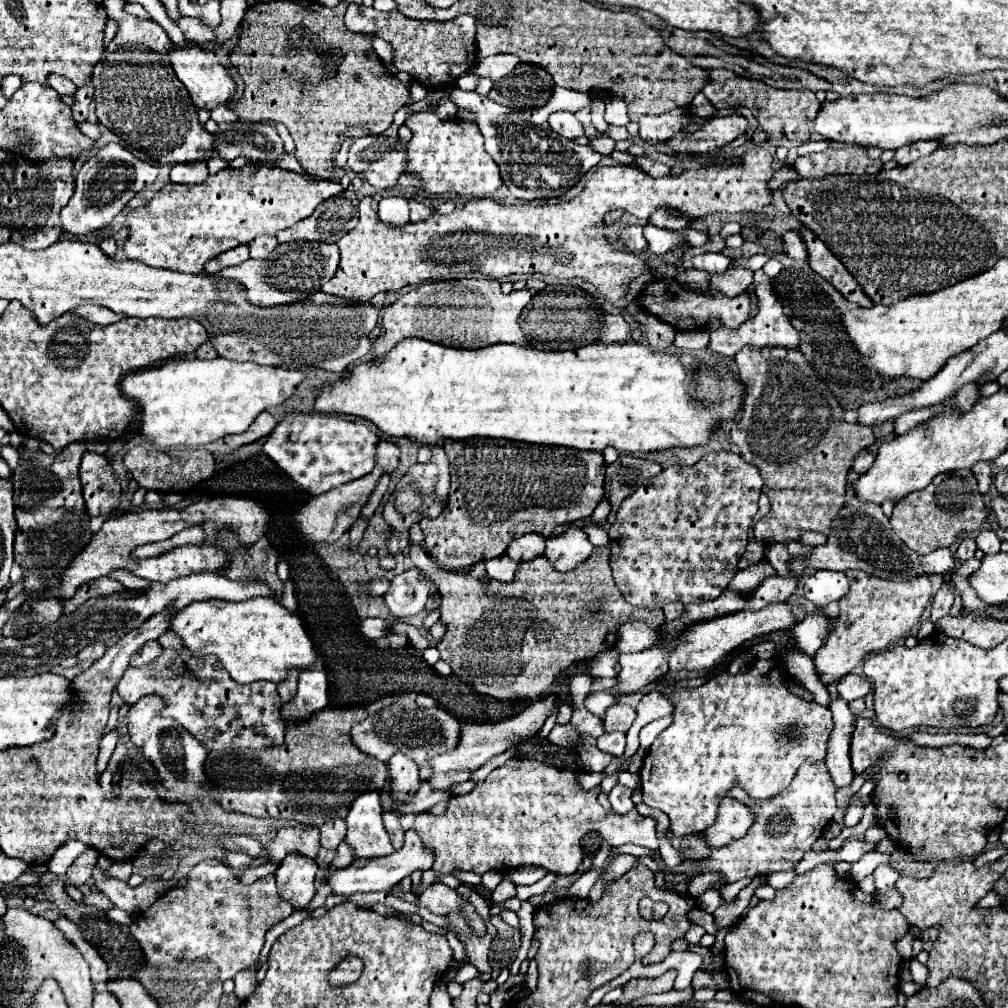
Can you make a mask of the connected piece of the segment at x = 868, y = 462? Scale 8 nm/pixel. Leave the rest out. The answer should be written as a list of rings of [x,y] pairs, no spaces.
[[[862,452],[856,460],[854,460],[854,470],[858,472],[858,474],[866,474],[870,468],[872,468],[872,464],[874,464],[874,454],[872,452]]]

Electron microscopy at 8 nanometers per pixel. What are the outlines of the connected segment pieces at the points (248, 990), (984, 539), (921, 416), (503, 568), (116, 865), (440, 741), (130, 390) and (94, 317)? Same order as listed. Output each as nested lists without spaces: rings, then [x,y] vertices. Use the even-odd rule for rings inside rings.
[[[240,972],[236,978],[236,988],[234,988],[234,994],[240,998],[240,1000],[246,1000],[254,990],[256,990],[256,974],[254,972]]]
[[[992,530],[980,532],[978,538],[976,538],[976,544],[978,544],[978,548],[980,548],[984,554],[996,554],[996,552],[1000,552],[1000,538],[998,538],[996,532],[992,532]]]
[[[943,402],[934,406],[925,407],[919,410],[910,411],[897,417],[894,422],[894,431],[902,435],[915,427],[917,424],[926,421],[943,411]]]
[[[506,554],[488,562],[488,576],[500,582],[512,582],[516,578],[516,562],[512,562]]]
[[[122,860],[122,862],[112,862],[112,866],[105,871],[105,874],[110,877],[117,878],[128,882],[130,874],[132,874],[132,862],[130,860]]]
[[[384,696],[370,704],[370,716],[352,726],[354,744],[368,756],[376,756],[388,762],[396,752],[404,752],[420,768],[420,780],[432,778],[432,768],[428,760],[448,750],[454,750],[460,740],[460,722],[444,708],[420,708],[410,696]]]
[[[226,358],[170,360],[164,366],[128,374],[122,390],[140,406],[142,432],[148,442],[158,448],[196,448],[228,434],[242,434],[262,410],[288,400],[304,378],[306,374],[300,370],[232,362]]]
[[[84,304],[80,306],[74,314],[94,322],[94,324],[114,324],[114,322],[120,322],[122,318],[126,318],[126,314],[116,314],[108,308],[102,308],[102,306],[92,306],[92,304]]]

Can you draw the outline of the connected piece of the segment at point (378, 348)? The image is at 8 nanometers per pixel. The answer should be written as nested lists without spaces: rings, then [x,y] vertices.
[[[462,278],[462,280],[444,280],[444,282],[432,282],[432,284],[420,284],[418,288],[410,290],[402,298],[398,298],[396,304],[384,308],[384,332],[376,338],[374,342],[374,356],[384,356],[388,354],[400,340],[406,338],[422,338],[430,340],[442,346],[452,346],[452,348],[484,348],[500,342],[508,344],[520,344],[528,346],[528,338],[524,336],[518,318],[522,310],[526,308],[526,298],[530,300],[526,290],[512,290],[510,294],[500,292],[500,282],[498,280],[488,280],[488,278]]]

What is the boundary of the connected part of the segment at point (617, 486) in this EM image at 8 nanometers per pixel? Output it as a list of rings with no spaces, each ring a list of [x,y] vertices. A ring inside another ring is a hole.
[[[620,456],[614,464],[606,468],[606,484],[604,484],[604,494],[612,504],[612,512],[608,516],[608,522],[614,524],[616,520],[616,510],[624,496],[632,494],[646,478],[652,478],[660,472],[662,468],[654,462],[646,462],[634,456]]]

